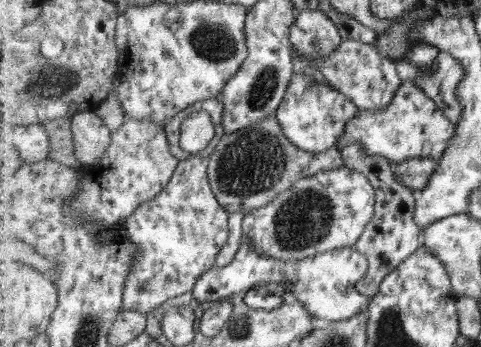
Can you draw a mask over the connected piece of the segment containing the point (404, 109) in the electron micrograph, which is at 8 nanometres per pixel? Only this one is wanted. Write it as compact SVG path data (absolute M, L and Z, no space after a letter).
M412 80L403 82L386 109L362 109L350 120L338 147L360 142L369 154L389 159L393 166L410 158L426 158L438 143L450 140L457 125L444 115L431 96Z

